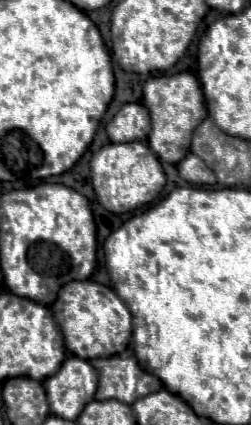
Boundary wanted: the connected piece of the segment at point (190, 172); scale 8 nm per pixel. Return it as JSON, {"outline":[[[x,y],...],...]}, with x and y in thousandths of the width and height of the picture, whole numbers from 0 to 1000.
{"outline":[[[749,362],[717,386],[709,386],[709,405],[741,428],[765,428],[781,438],[845,438],[869,433],[869,419],[853,414],[853,405],[813,386],[805,372]]]}

